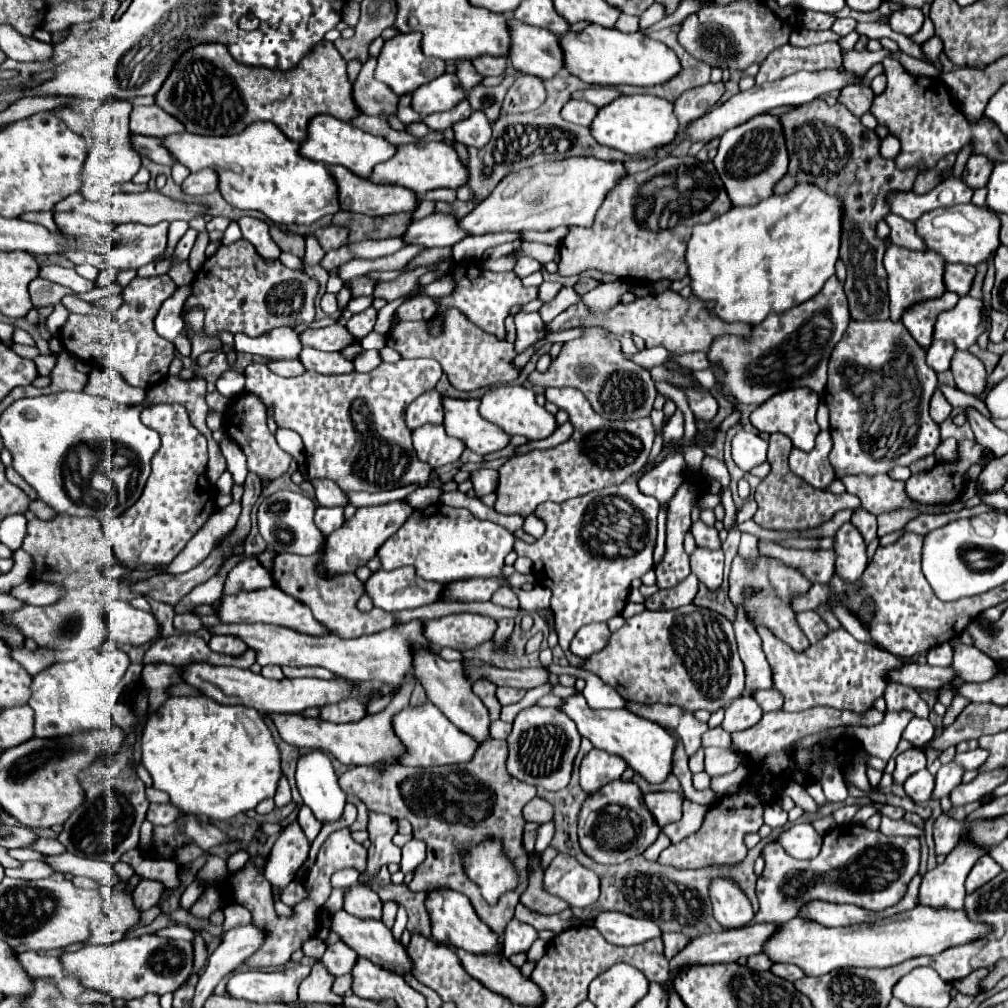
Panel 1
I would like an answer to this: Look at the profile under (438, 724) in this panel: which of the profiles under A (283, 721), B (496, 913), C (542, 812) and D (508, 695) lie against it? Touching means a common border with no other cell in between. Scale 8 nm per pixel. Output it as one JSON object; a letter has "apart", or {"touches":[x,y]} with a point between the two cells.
{"A":{"touches":[395,733]},"B":{"touches":[441,764]},"C":"apart","D":"apart"}

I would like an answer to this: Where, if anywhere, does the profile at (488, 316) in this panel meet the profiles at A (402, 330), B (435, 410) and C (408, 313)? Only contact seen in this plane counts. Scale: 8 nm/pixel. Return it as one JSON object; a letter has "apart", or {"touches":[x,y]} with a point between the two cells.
{"A":{"touches":[472,322]},"B":"apart","C":{"touches":[437,308]}}

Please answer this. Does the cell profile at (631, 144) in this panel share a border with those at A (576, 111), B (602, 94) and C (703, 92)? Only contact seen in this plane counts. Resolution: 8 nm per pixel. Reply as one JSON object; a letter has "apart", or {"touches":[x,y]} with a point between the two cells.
{"A":{"touches":[595,117]},"B":{"touches":[610,101]},"C":{"touches":[676,117]}}

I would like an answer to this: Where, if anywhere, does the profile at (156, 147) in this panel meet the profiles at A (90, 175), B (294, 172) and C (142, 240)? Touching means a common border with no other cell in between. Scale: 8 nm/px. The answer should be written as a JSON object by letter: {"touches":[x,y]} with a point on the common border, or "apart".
{"A":{"touches":[131,146]},"B":{"touches":[168,150]},"C":"apart"}

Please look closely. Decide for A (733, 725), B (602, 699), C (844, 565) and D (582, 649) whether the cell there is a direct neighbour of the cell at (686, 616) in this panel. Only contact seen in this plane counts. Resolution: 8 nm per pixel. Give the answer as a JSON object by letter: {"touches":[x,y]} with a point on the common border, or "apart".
{"A":{"touches":[733,700]},"B":{"touches":[604,682]},"C":"apart","D":{"touches":[601,648]}}

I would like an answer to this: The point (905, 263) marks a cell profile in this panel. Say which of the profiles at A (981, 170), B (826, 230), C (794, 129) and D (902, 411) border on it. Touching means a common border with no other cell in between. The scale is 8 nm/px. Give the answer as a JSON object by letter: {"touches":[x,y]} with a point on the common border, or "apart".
{"A":"apart","B":"apart","C":{"touches":[886,282]},"D":{"touches":[894,321]}}

